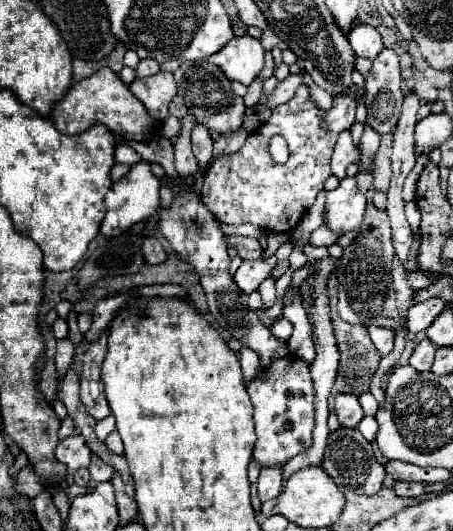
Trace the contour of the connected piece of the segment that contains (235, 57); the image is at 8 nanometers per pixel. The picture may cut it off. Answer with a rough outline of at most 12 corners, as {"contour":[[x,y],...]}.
{"contour":[[234,37],[208,57],[230,81],[250,85],[264,67],[264,49]]}

